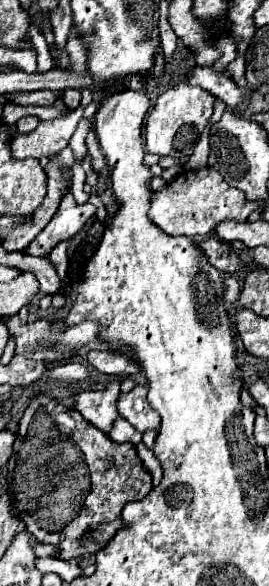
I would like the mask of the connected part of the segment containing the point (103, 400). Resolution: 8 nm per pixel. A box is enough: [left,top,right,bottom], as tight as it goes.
[74,380,121,432]

